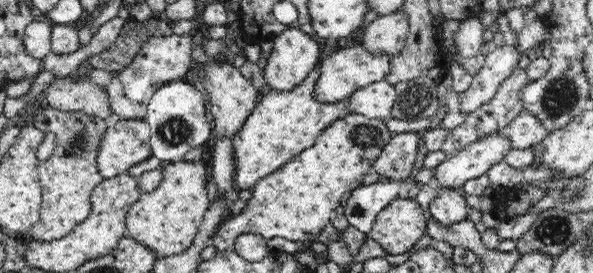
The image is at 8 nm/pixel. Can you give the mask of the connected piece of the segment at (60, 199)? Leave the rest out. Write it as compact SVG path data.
M47 107L35 115L33 126L44 135L55 134L56 138L52 155L38 165L43 193L40 220L32 230L35 239L46 242L61 239L89 217L92 191L104 180L96 157L110 123L110 120L87 115L84 111L64 112Z

